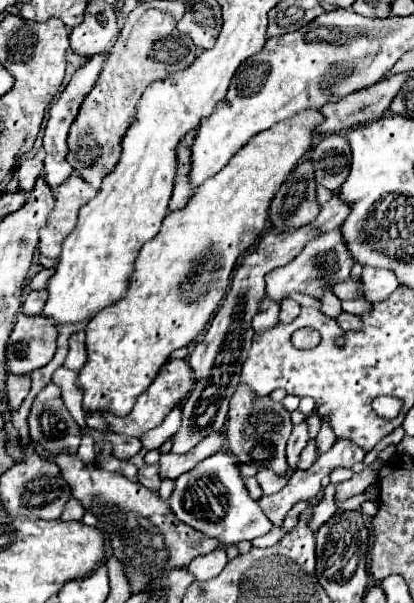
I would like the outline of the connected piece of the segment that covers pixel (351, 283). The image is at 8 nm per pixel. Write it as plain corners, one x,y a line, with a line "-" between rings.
348,278
348,280
340,282
340,284
336,284
336,286
332,288
332,292
334,292
340,300
356,300
356,298
362,296
362,282

